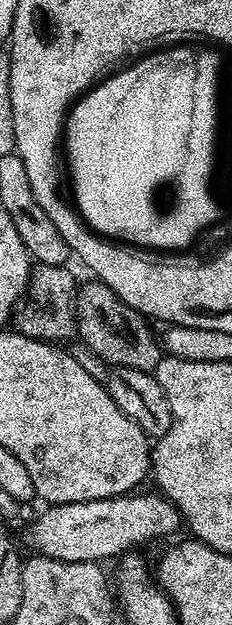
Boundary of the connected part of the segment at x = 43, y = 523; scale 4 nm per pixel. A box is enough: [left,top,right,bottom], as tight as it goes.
[28,491,182,563]

